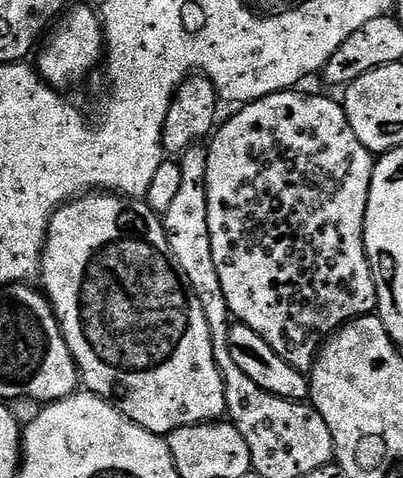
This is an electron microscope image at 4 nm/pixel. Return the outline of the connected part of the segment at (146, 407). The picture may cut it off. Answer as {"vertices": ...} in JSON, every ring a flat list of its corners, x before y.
{"vertices":[[89,193,78,199,71,199,56,210,52,224,48,227,48,236,44,242,44,254,40,257,39,278,44,279,42,290,52,305,52,312,64,334,66,345,74,357,83,386,100,399,107,399,115,405,130,421,142,425,155,435,169,436,183,427,193,427,199,423,215,423,226,415,226,397,224,396,224,378,220,376,218,365,214,361,214,349,210,329,206,325,206,313,202,313,202,301,194,297,190,285,184,279,182,269,174,261,170,241,166,241,166,229,163,218,148,208,147,202,129,199,115,193]]}

